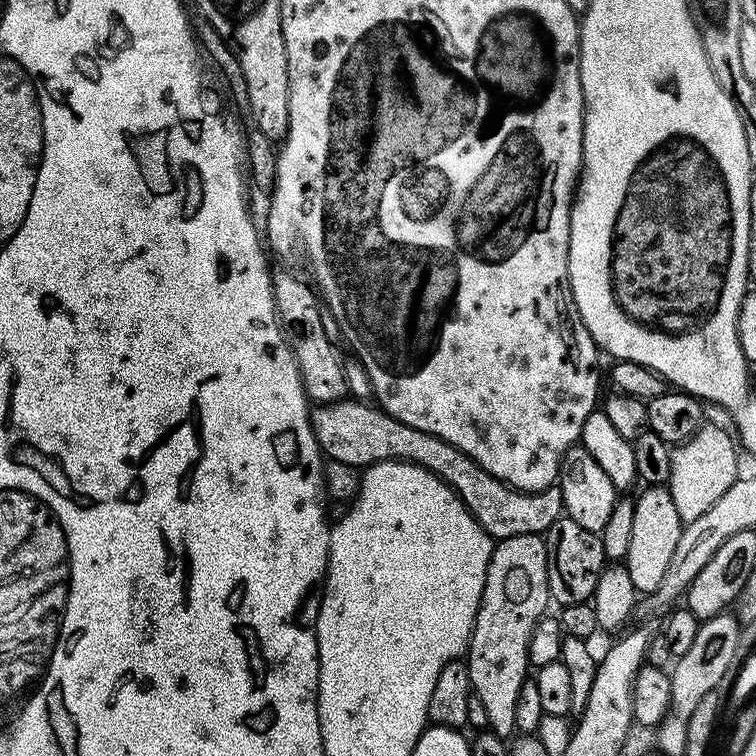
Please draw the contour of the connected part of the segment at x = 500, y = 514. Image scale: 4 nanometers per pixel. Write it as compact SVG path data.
M345 398L335 404L313 407L310 415L320 451L328 460L344 462L359 470L367 468L369 464L387 460L404 460L408 464L422 466L452 487L468 513L480 523L482 530L486 530L493 541L518 538L522 534L539 536L554 526L559 516L565 515L559 487L553 486L541 492L523 492L503 484L482 470L474 458L462 454L458 446L450 446L450 442L442 442L442 438L434 434L406 426L406 422L396 420L379 406Z

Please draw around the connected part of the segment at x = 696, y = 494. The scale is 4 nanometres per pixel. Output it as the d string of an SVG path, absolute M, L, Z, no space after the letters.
M705 422L700 429L684 444L677 444L671 449L670 478L666 485L669 494L674 498L678 518L682 522L702 518L738 478L736 472L740 464L736 461L738 444L733 433L712 422Z

